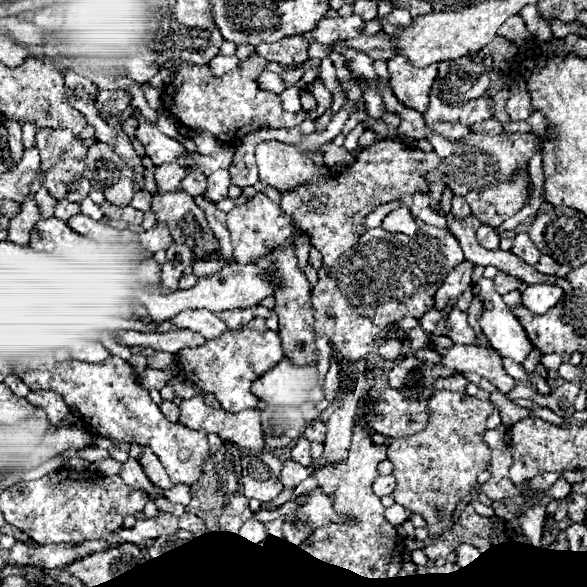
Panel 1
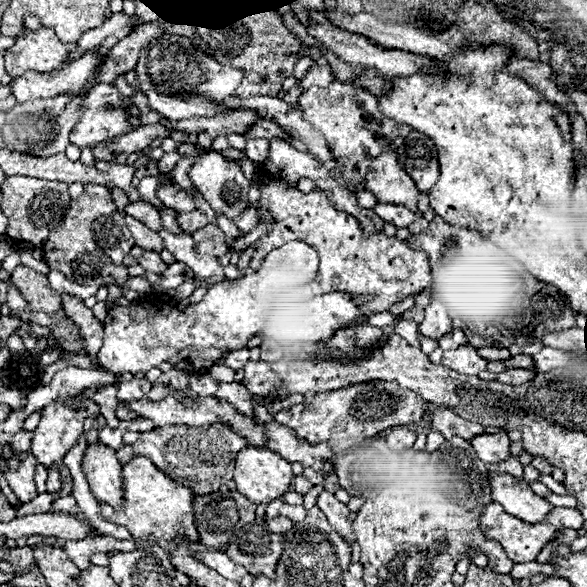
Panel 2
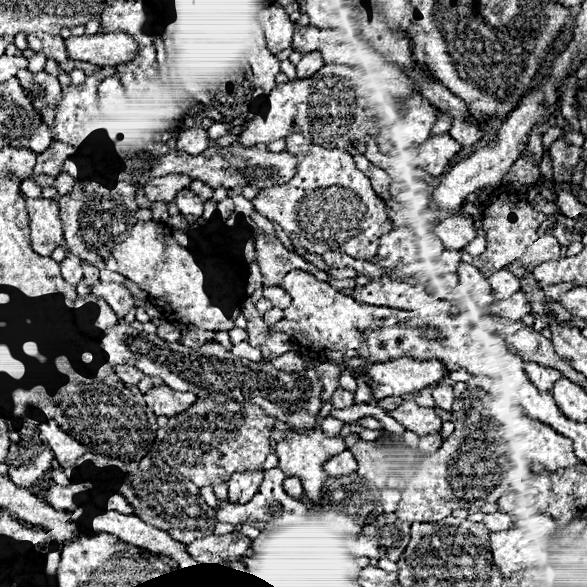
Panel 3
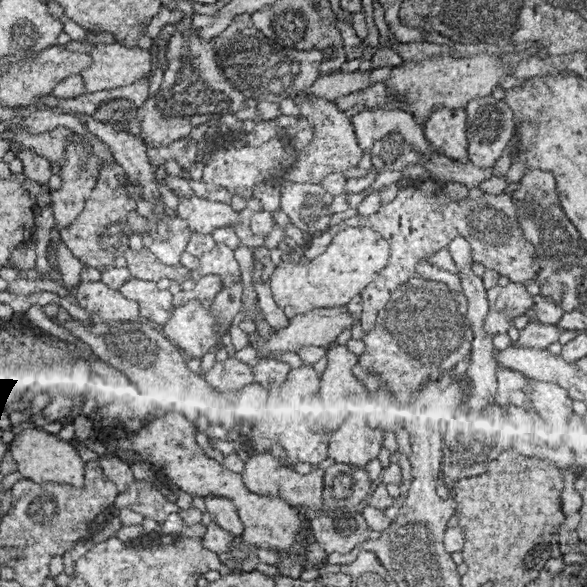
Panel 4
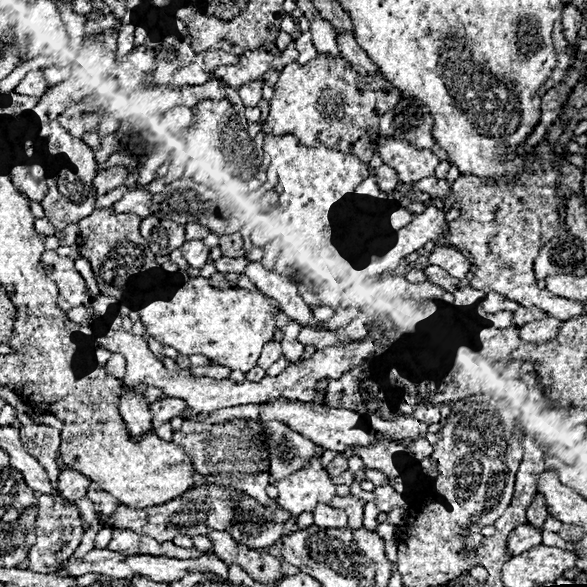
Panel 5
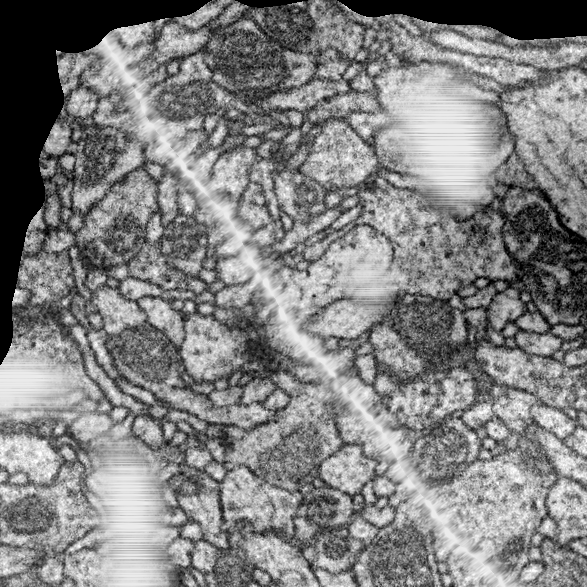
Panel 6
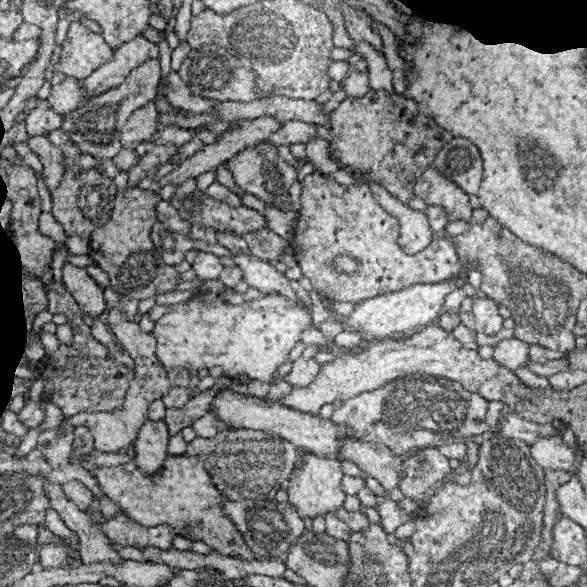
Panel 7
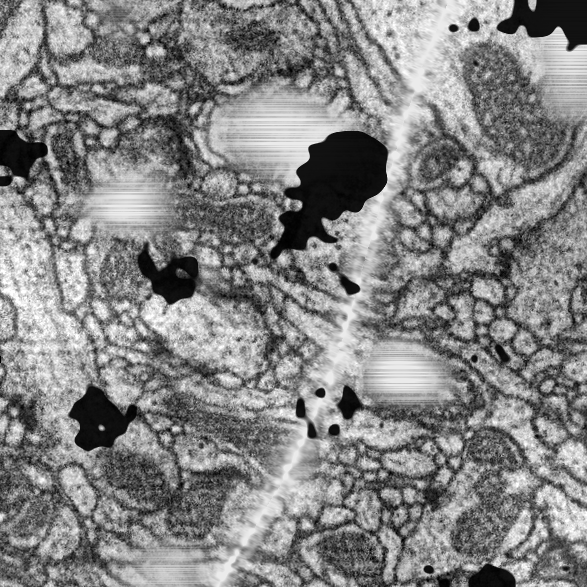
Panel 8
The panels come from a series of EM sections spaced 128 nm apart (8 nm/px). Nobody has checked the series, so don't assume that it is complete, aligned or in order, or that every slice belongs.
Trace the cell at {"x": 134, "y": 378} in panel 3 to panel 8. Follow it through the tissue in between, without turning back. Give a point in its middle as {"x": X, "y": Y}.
{"x": 157, "y": 423}

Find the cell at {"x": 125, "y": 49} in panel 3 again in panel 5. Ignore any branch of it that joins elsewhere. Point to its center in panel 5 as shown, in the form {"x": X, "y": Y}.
{"x": 178, "y": 62}

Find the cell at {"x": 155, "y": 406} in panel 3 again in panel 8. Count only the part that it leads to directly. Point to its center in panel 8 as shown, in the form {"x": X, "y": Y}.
{"x": 193, "y": 454}

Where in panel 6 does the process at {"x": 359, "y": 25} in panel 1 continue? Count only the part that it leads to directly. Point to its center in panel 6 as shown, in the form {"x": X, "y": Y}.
{"x": 304, "y": 99}

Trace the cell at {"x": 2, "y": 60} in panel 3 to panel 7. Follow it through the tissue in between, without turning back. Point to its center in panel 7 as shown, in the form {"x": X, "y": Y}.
{"x": 129, "y": 56}

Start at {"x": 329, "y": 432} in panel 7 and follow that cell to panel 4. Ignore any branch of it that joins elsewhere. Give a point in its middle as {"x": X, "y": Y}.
{"x": 138, "y": 349}

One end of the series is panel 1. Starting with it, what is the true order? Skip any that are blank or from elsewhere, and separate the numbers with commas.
1, 4, 6, 2, 7, 5, 8, 3

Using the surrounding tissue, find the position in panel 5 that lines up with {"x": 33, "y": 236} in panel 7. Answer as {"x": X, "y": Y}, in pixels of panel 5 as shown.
{"x": 20, "y": 226}

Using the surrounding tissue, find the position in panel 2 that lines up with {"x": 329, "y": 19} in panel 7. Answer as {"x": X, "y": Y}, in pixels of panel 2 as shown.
{"x": 278, "y": 18}

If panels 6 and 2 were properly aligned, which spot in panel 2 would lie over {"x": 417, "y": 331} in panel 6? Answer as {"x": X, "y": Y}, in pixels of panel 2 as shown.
{"x": 347, "y": 343}

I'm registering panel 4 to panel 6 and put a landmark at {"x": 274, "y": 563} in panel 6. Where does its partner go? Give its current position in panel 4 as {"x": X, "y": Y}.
{"x": 290, "y": 551}

